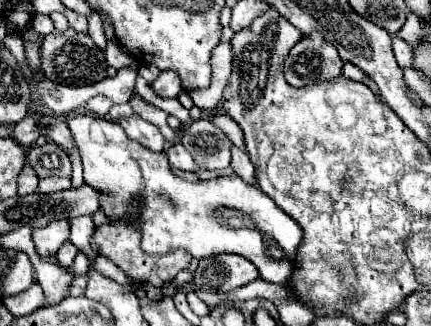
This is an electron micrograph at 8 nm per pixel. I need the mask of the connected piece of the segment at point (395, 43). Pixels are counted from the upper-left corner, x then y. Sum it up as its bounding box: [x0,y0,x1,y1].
[392,34,412,68]

